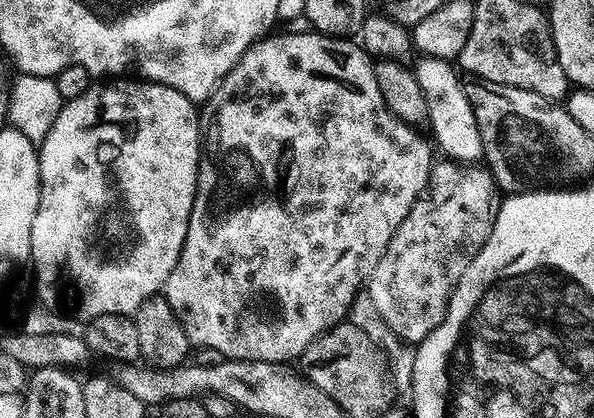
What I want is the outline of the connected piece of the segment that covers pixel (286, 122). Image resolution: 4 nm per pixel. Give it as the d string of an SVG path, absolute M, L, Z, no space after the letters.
M316 31L276 33L253 42L200 110L203 140L201 164L197 167L197 194L191 207L187 235L183 239L183 251L163 290L163 296L167 303L171 303L190 346L214 349L234 361L293 363L316 337L342 324L348 318L345 316L357 292L360 289L362 292L379 259L383 259L391 235L395 235L399 223L407 219L418 197L429 188L429 175L435 164L434 146L428 141L429 146L414 126L399 120L387 103L383 103L379 83L375 83L374 62L356 40Z

